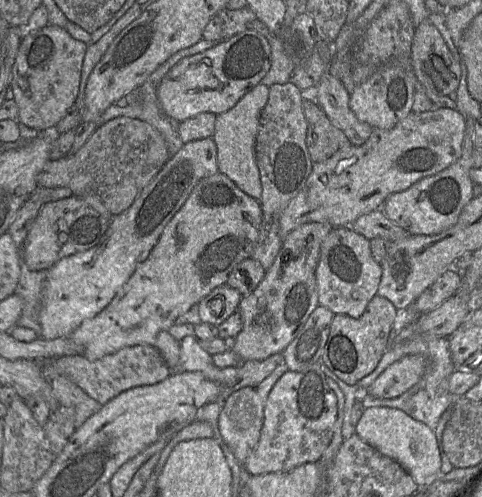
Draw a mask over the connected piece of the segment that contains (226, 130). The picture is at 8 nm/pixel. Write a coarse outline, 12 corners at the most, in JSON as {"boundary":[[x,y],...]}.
{"boundary":[[269,86],[217,115],[219,172],[260,200],[255,139]]}

